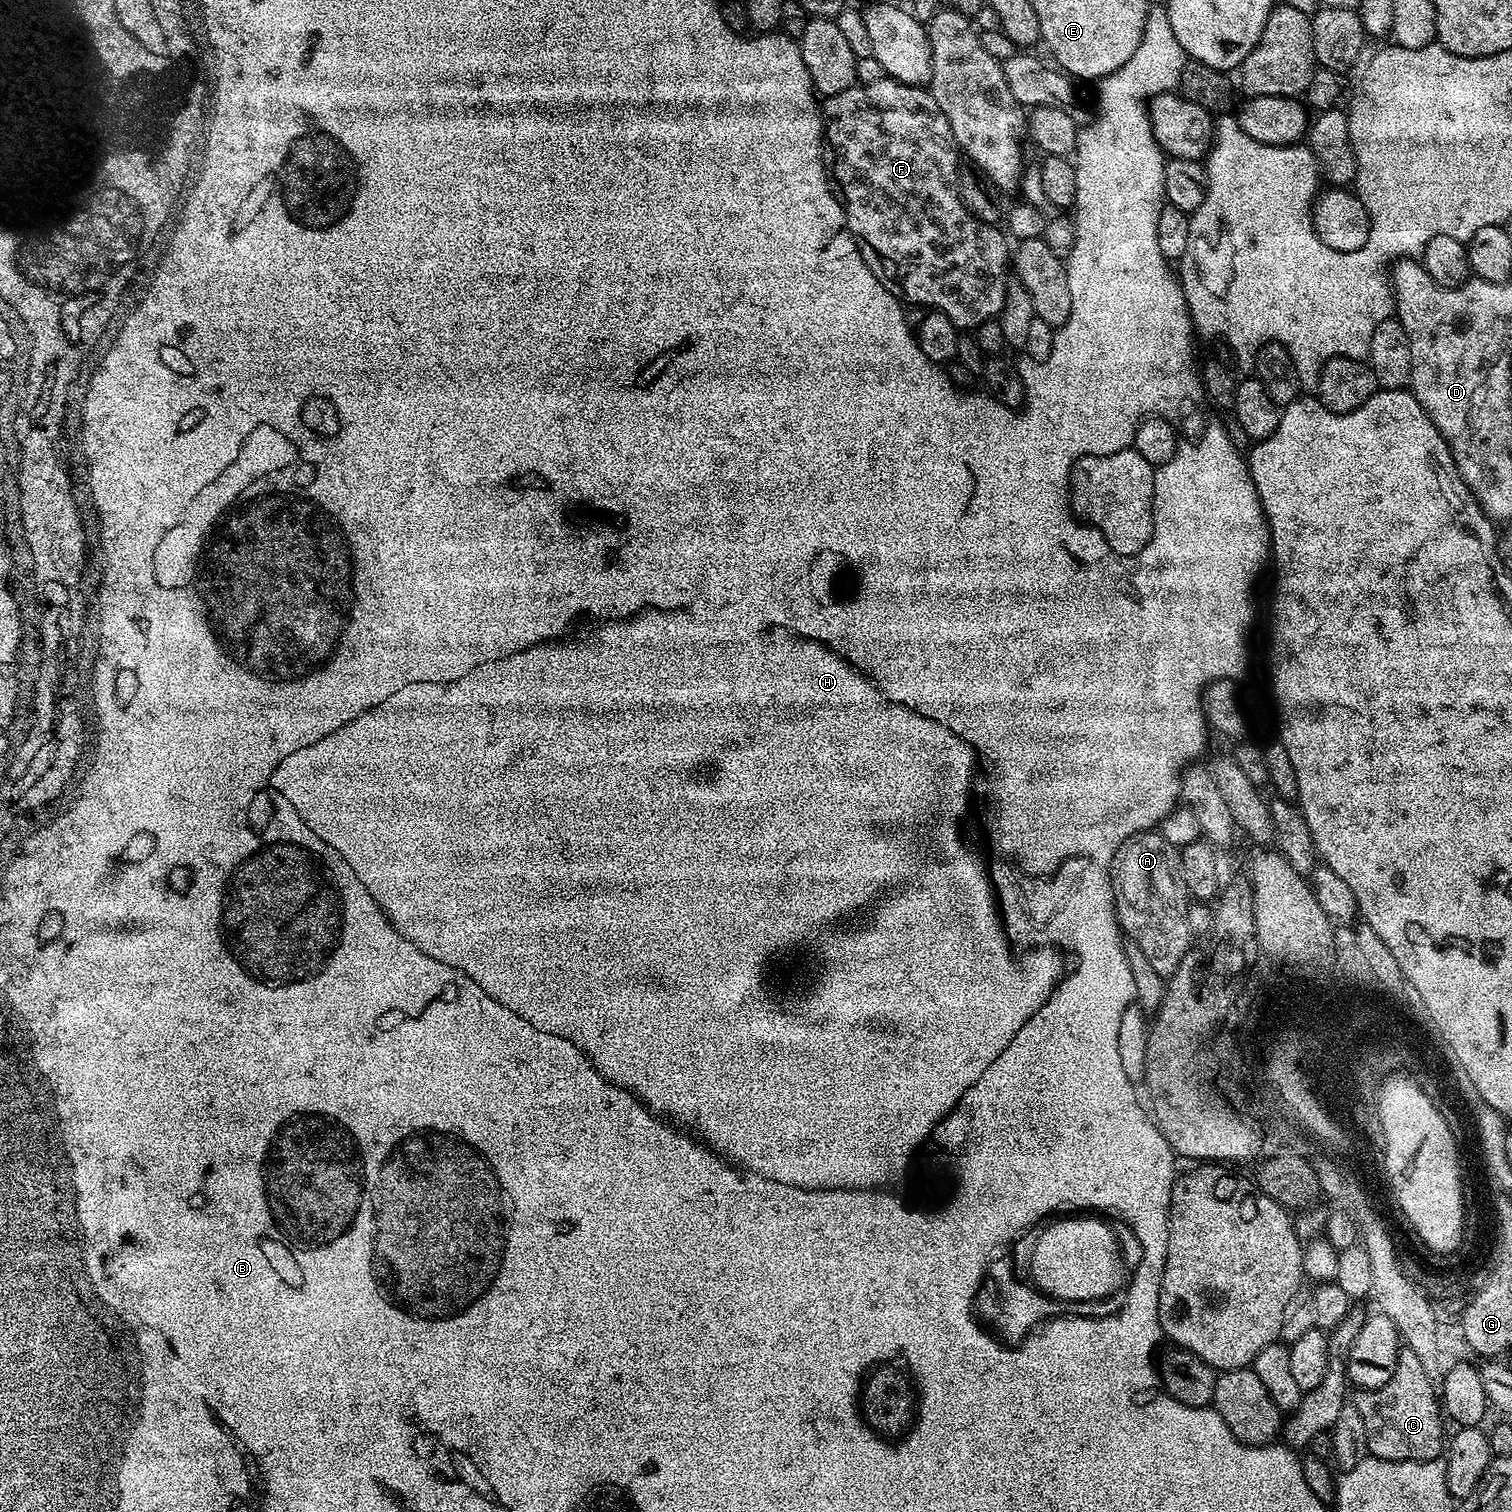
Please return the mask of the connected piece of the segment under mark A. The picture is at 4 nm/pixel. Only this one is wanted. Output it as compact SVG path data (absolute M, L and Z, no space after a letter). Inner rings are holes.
M1159 831L1132 835L1112 859L1112 889L1121 931L1139 946L1158 974L1171 972L1189 953L1187 921L1192 906L1184 883L1179 847Z

